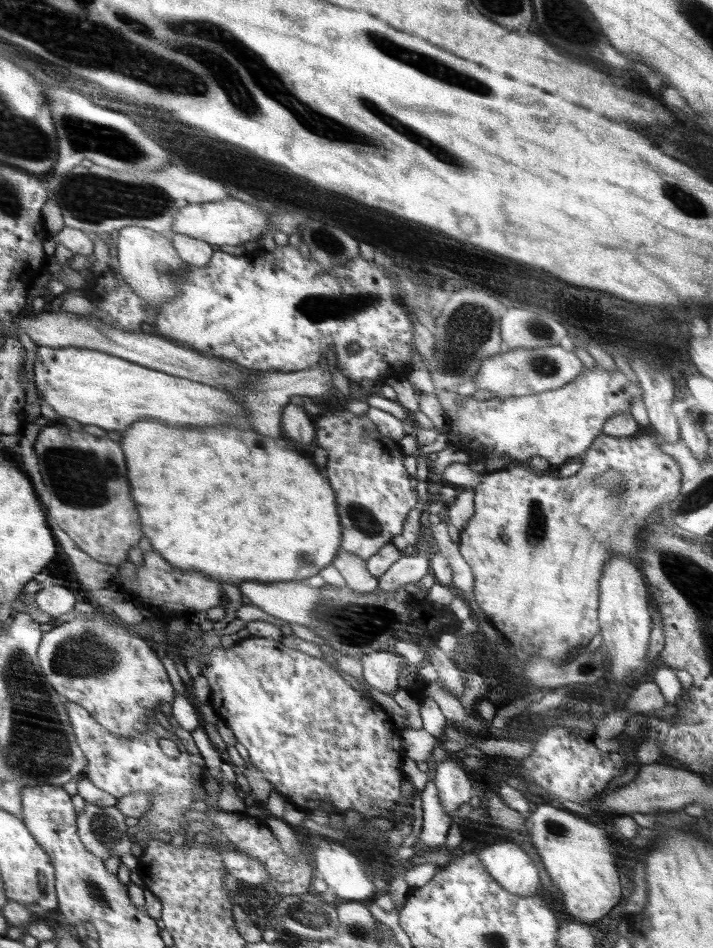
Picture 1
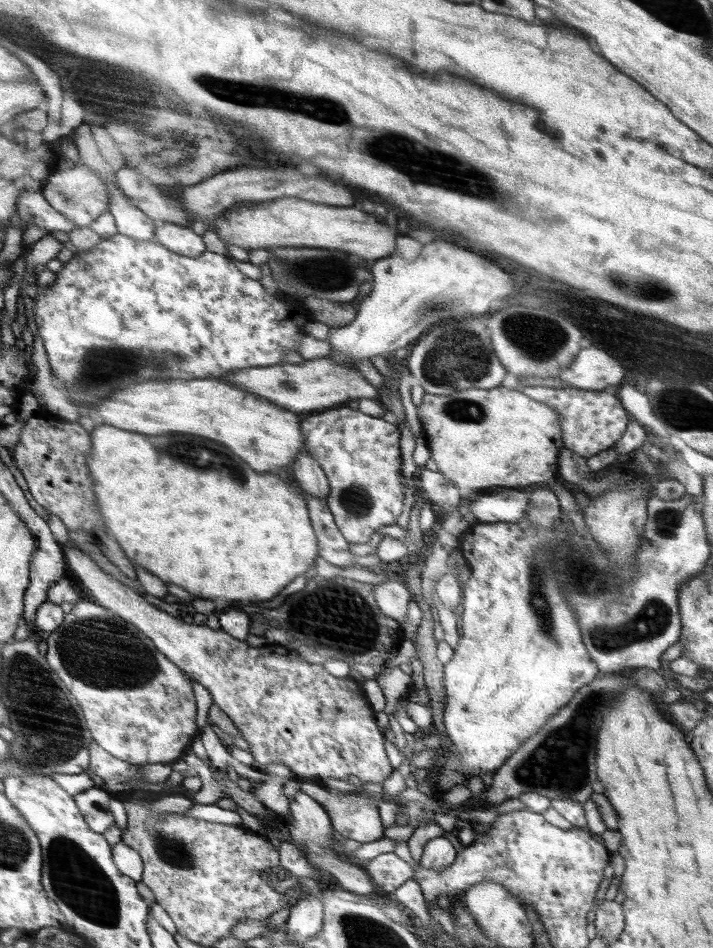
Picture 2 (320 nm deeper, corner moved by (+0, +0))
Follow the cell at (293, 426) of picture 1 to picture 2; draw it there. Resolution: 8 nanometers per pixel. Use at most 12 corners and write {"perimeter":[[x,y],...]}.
{"perimeter":[[304,446],[291,467],[306,494],[329,498],[328,476]]}

